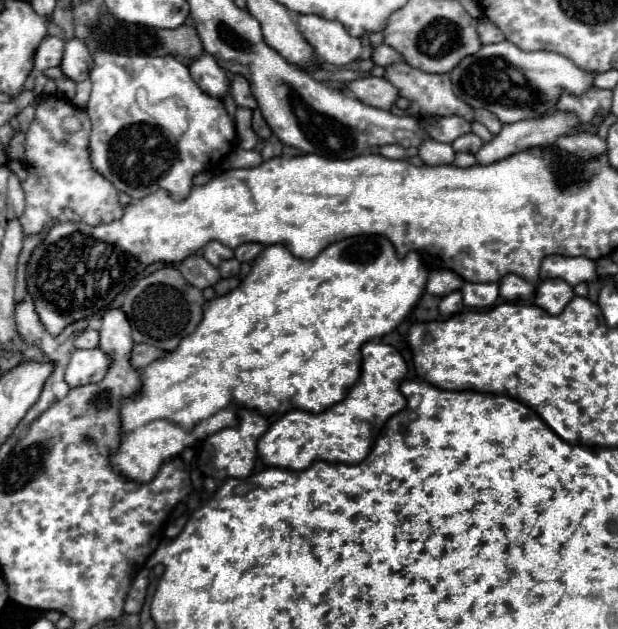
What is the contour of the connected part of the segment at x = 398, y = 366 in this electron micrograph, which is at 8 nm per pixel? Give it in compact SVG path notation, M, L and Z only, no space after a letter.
M382 341L366 342L362 346L360 378L350 388L348 396L320 414L310 414L304 410L292 410L284 414L258 440L260 460L266 466L292 468L296 472L310 468L314 462L362 462L368 456L386 420L406 406L406 398L400 394L400 382L404 380L406 372L406 362L396 348Z

